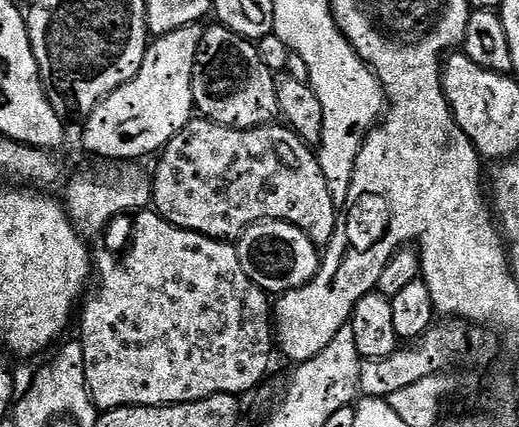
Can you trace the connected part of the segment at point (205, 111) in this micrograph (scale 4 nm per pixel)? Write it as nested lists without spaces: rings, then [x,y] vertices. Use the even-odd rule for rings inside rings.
[[[212,25],[204,27],[201,43],[195,56],[193,105],[196,113],[202,118],[210,118],[213,122],[230,126],[236,130],[254,130],[260,126],[276,123],[279,118],[277,79],[260,58],[258,47],[250,39],[231,32],[226,26]]]

